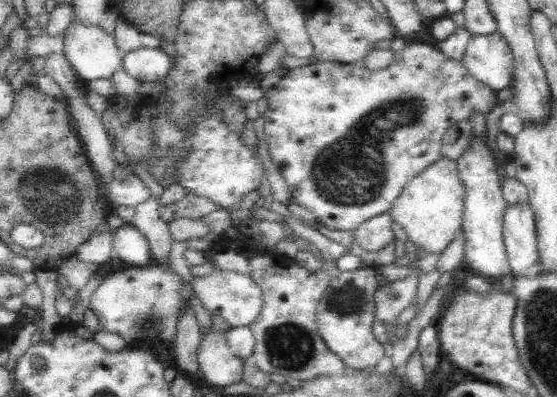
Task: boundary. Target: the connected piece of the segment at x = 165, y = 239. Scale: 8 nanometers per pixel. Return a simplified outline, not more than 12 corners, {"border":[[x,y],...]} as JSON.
{"border":[[149,197],[135,205],[132,226],[150,245],[151,260],[170,267],[176,241],[158,216],[160,203]]}

